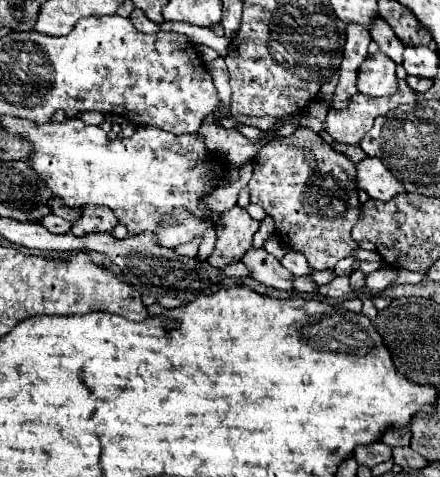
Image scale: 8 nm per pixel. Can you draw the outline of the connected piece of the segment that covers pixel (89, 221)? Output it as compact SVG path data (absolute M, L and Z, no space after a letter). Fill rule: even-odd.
M81 208L81 216L73 222L71 232L75 236L91 234L91 232L111 232L117 220L113 218L113 212L109 208Z

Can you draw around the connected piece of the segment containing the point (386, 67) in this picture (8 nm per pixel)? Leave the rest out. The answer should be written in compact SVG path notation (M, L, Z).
M377 52L377 56L367 56L357 72L357 90L367 96L391 96L397 90L395 62Z

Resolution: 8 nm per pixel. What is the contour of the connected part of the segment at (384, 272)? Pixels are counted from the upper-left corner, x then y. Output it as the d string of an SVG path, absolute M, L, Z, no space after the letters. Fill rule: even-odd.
M381 268L381 270L375 270L375 272L371 272L369 276L367 276L367 286L371 288L371 290L375 290L375 292L381 292L381 290L385 290L387 286L391 286L391 282L397 278L397 270L393 270L393 268Z

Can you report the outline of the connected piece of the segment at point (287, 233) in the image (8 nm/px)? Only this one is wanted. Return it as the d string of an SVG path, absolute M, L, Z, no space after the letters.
M299 126L291 136L276 138L265 144L253 160L253 178L249 180L251 202L263 206L263 210L275 220L277 236L293 250L303 252L309 266L315 270L331 270L339 260L353 256L359 244L351 238L351 228L357 222L361 202L357 198L355 164L343 154L335 152L319 134L309 126Z

